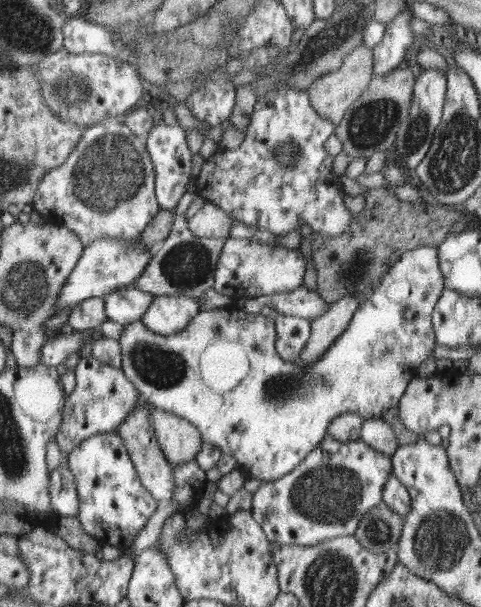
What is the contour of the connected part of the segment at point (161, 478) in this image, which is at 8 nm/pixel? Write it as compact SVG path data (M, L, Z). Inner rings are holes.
M145 400L139 401L136 410L118 426L116 430L122 441L125 442L126 450L129 451L130 458L137 469L138 478L146 487L146 491L157 500L158 504L163 501L173 500L177 490L177 482L174 481L174 468L166 458L162 448L158 446L158 438L154 436L154 426L150 424L150 403Z

